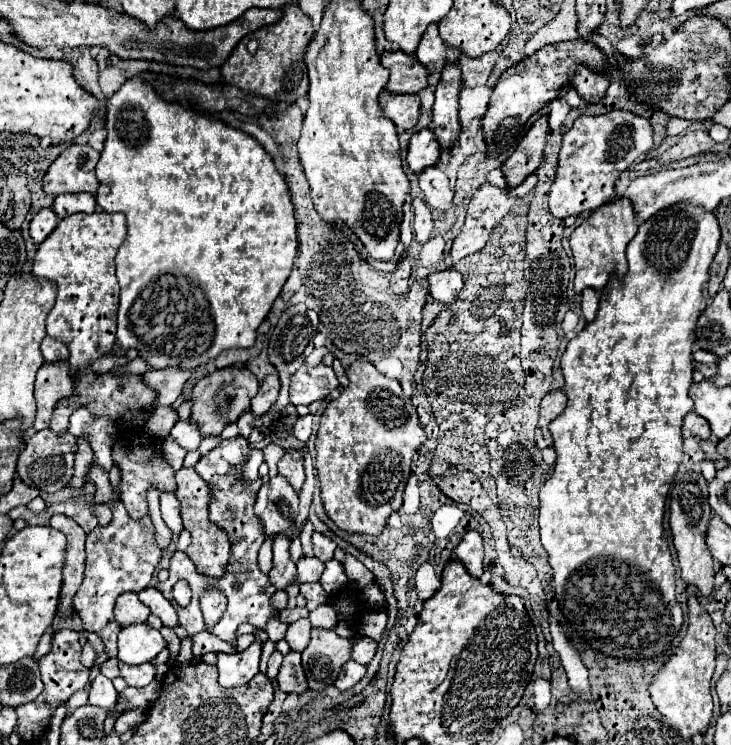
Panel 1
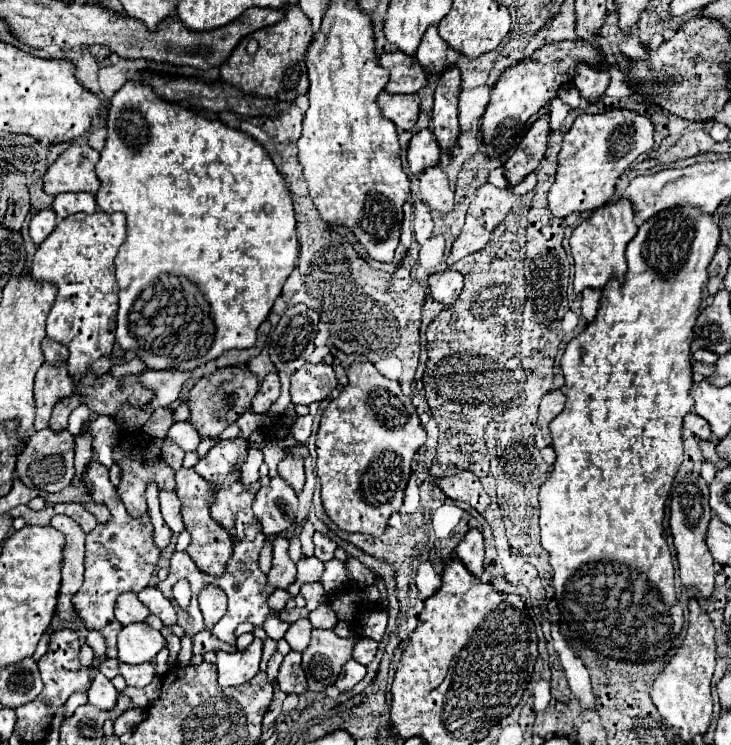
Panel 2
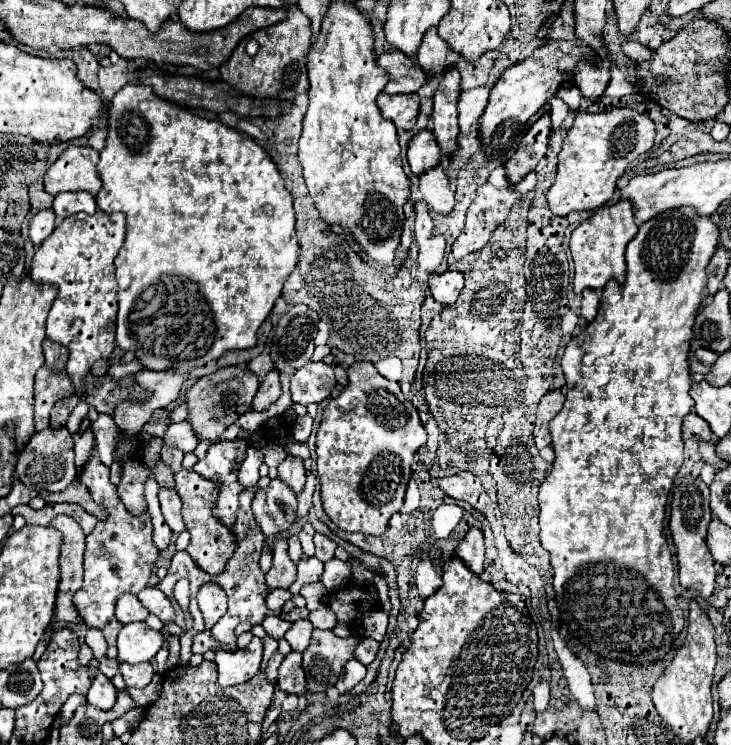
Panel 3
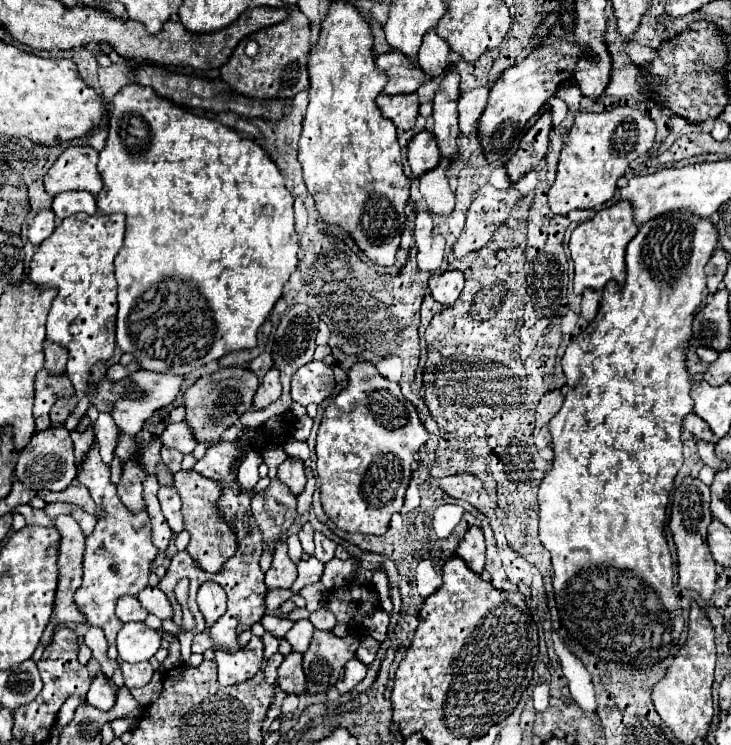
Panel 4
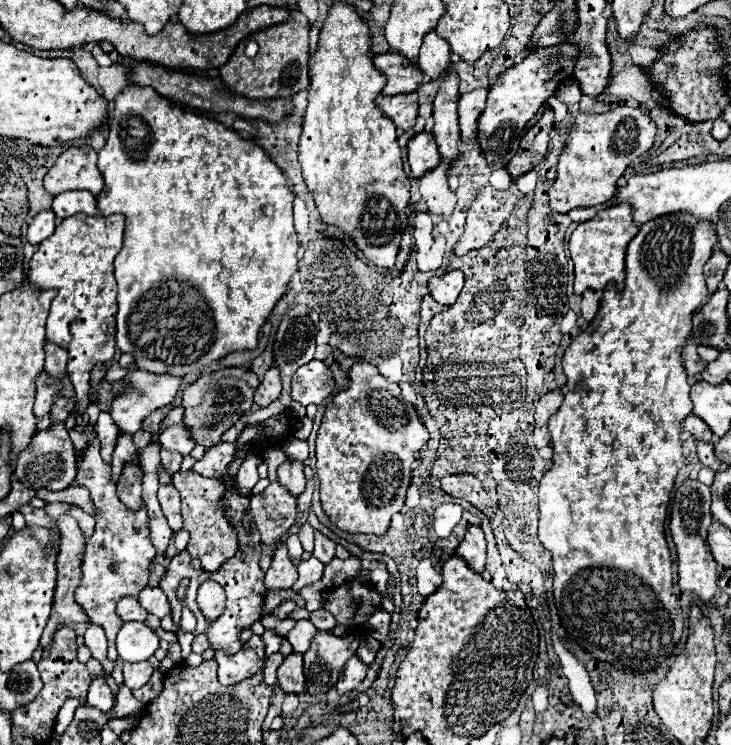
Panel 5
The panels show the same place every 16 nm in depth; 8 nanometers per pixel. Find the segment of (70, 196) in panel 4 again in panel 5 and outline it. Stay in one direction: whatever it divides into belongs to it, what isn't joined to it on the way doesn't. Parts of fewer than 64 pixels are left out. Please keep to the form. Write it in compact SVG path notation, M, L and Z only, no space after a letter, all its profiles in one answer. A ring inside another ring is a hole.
M70 190L70 192L62 192L58 196L54 196L54 204L52 204L54 214L64 220L72 214L84 212L84 214L96 214L96 198L90 192L84 190Z

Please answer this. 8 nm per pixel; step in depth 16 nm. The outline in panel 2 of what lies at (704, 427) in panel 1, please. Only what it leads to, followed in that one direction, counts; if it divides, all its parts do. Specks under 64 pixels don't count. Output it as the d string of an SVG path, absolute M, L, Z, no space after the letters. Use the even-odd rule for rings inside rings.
M694 412L684 416L684 430L688 434L700 438L700 440L710 440L710 434L712 434L710 432L710 424L704 418L700 418L698 414L694 414Z

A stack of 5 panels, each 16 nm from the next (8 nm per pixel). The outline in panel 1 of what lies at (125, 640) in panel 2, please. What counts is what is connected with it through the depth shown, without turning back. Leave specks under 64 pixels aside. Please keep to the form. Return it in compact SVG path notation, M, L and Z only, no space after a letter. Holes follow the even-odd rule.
M132 624L118 636L118 660L126 664L152 662L166 646L168 642L158 630L148 624Z

